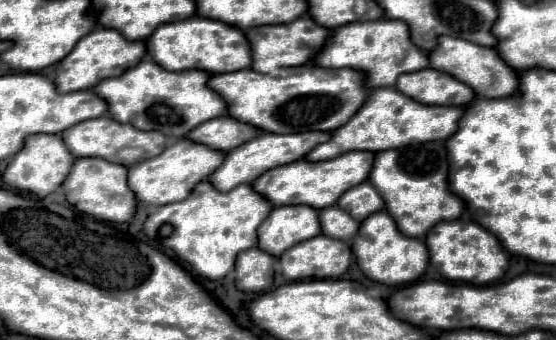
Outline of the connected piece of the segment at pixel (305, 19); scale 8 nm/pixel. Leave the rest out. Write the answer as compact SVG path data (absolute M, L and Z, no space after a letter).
M301 16L287 24L259 26L257 30L247 30L245 38L249 38L249 46L251 46L251 60L253 60L251 70L267 74L281 66L307 64L313 58L313 54L323 46L323 42L327 38L327 28L315 24L309 16Z

